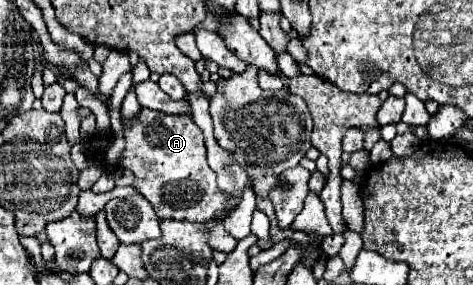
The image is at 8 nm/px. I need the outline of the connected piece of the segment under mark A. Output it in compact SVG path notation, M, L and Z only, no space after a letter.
M142 108L140 114L134 120L126 120L122 128L126 146L114 166L134 174L134 188L150 200L160 220L208 222L240 204L240 198L226 196L216 186L216 172L206 160L204 134L190 116L168 116Z

